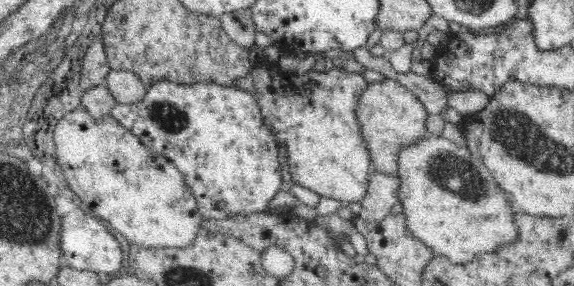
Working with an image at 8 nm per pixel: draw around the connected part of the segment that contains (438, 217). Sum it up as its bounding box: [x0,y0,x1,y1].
[398,145,518,262]

